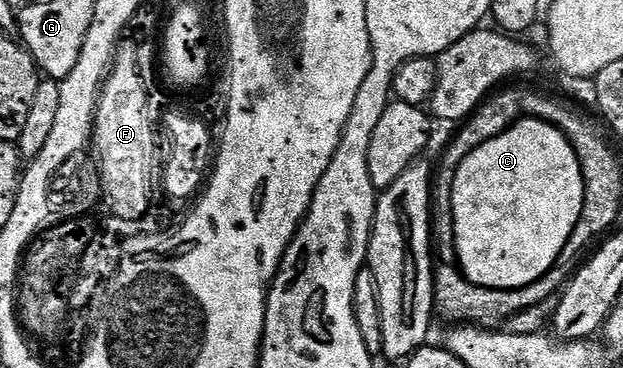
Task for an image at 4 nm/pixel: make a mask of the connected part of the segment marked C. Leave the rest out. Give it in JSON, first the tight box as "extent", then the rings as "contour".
{"extent":[453,117,583,289],"contour":[[[528,117],[518,121],[513,128],[505,130],[497,139],[489,139],[489,143],[481,143],[477,151],[473,151],[457,167],[457,175],[453,179],[453,231],[455,232],[455,256],[459,272],[471,283],[481,288],[519,289],[535,281],[539,281],[547,272],[555,268],[555,260],[561,255],[569,235],[573,235],[573,227],[577,227],[577,219],[581,219],[583,206],[583,176],[581,163],[569,143],[569,139],[555,125],[548,121],[538,121],[536,117]]]}

